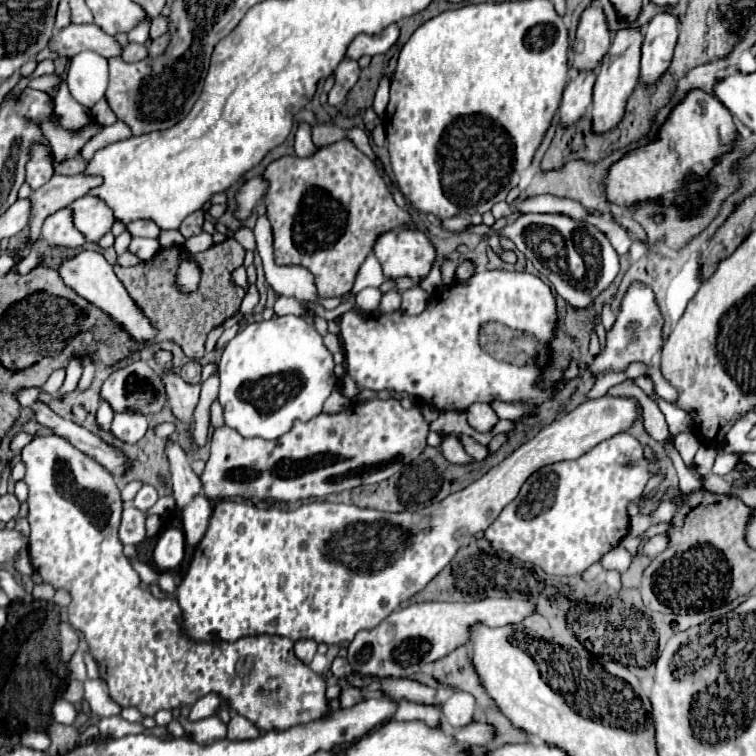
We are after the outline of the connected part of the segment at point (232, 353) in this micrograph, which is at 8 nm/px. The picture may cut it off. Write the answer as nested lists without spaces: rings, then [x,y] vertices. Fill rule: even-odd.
[[[277,316],[271,320],[261,320],[247,324],[239,334],[225,346],[219,360],[219,402],[223,406],[225,424],[235,428],[245,438],[265,438],[275,440],[291,430],[295,420],[311,420],[321,412],[323,402],[337,384],[333,372],[333,356],[325,348],[321,334],[311,322],[297,316]]]

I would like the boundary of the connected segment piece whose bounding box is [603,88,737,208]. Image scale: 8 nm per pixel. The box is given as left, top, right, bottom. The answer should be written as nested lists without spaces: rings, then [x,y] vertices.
[[[691,88],[687,96],[673,106],[651,142],[627,152],[607,170],[603,180],[605,196],[609,202],[615,202],[623,208],[631,208],[639,200],[657,200],[661,204],[677,206],[683,206],[687,202],[691,206],[697,206],[703,202],[697,196],[703,184],[685,184],[685,176],[691,172],[705,176],[711,170],[715,158],[729,150],[735,136],[737,130],[731,120],[731,112],[713,94]]]

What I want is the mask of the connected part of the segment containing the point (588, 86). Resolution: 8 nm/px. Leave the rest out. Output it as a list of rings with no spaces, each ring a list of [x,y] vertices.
[[[595,70],[575,72],[573,80],[567,84],[563,92],[563,102],[559,106],[559,124],[569,126],[587,112],[593,96],[595,78],[597,78]]]

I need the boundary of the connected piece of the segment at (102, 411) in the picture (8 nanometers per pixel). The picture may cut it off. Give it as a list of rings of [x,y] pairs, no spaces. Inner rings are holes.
[[[103,400],[97,410],[97,424],[99,424],[99,428],[109,428],[111,420],[113,420],[113,408],[107,400]]]

